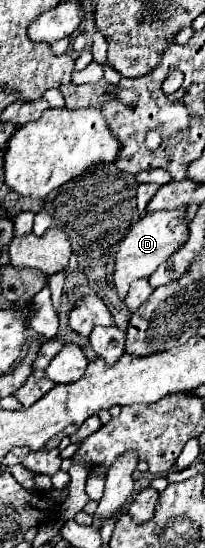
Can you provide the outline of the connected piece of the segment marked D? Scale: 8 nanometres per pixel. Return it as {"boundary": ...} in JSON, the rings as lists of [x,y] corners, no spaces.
{"boundary":[[[185,207],[175,209],[175,211],[149,213],[143,219],[139,219],[129,229],[129,233],[121,239],[119,249],[115,253],[115,271],[113,271],[113,283],[115,283],[115,289],[117,289],[119,299],[123,299],[123,293],[121,291],[129,289],[131,281],[141,279],[141,277],[149,277],[151,273],[155,273],[155,269],[171,253],[175,253],[181,243],[185,243],[185,239],[187,239],[187,223],[183,221],[183,215],[185,215]]]}

